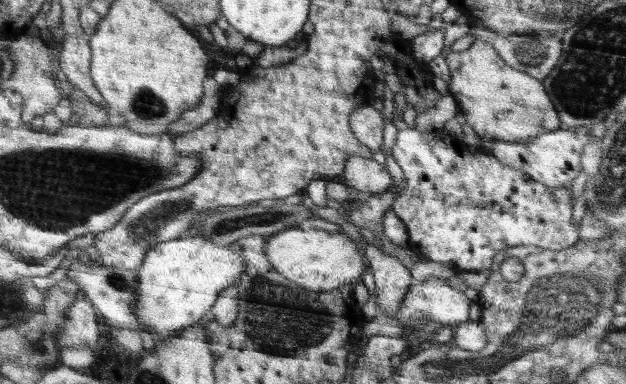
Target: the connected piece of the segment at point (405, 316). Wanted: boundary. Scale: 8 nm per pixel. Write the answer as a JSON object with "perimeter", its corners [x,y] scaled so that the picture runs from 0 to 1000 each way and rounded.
{"perimeter":[[[685,724],[679,734],[665,734],[653,745],[641,802],[628,818],[628,828],[634,828],[641,839],[641,849],[647,857],[644,870],[649,880],[658,862],[660,852],[673,836],[673,831],[685,831],[690,852],[700,849],[730,849],[736,841],[748,839],[749,797],[752,784],[740,760],[725,755],[714,740],[714,729],[704,724]]]}

